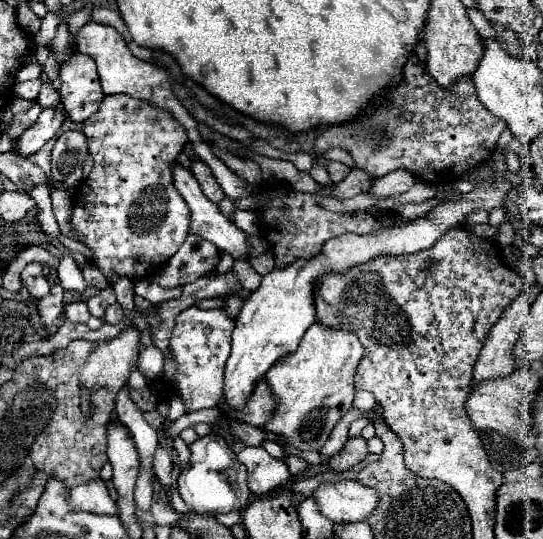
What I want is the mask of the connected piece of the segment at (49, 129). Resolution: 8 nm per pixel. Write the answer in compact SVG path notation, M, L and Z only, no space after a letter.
M58 104L58 108L42 110L40 118L16 140L16 152L20 156L36 154L50 138L56 136L56 132L60 132L64 120L66 120L66 112L62 104Z

